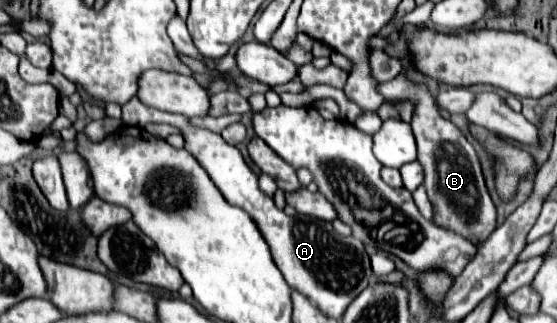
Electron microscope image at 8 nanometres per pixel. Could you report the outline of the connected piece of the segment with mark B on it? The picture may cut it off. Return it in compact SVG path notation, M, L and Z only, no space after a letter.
M399 74L395 80L379 84L377 90L381 90L381 96L385 100L401 98L415 102L411 126L417 140L417 160L425 170L423 186L433 206L433 224L445 226L447 230L461 234L469 242L485 242L485 238L489 238L489 234L497 228L497 212L487 192L479 158L465 134L439 114L439 110L435 108L435 98L423 84L413 84L403 74Z

